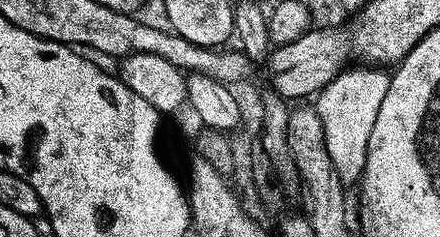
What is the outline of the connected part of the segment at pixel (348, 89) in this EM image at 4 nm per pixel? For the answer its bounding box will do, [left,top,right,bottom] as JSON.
[316,66,390,185]

